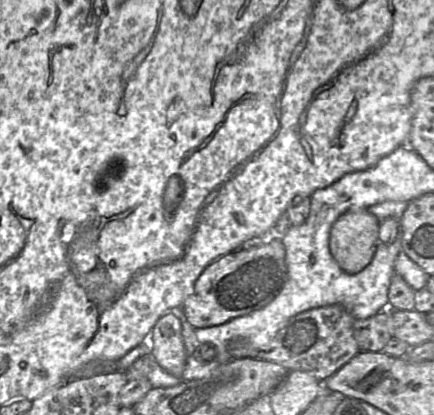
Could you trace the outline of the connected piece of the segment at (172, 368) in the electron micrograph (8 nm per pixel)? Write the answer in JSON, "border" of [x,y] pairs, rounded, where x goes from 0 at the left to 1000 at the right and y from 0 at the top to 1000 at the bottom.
{"border":[[[399,749],[373,759],[353,788],[348,853],[387,899],[419,906],[431,855],[419,814],[419,778]]]}

